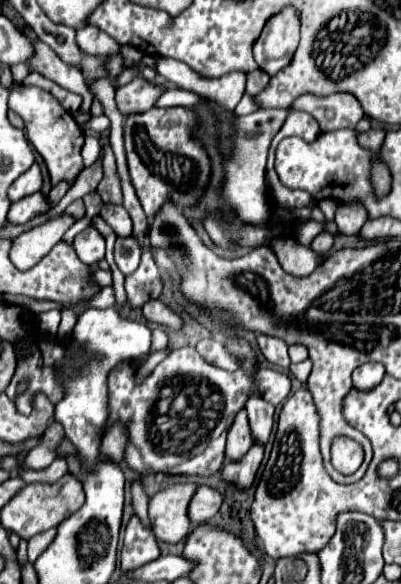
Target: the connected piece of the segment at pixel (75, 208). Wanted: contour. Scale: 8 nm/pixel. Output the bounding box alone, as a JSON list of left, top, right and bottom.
[56,199,85,220]

